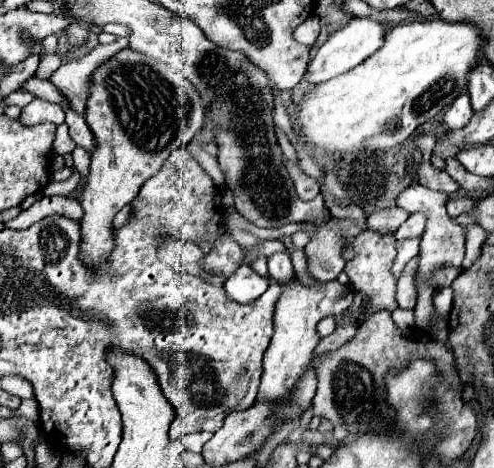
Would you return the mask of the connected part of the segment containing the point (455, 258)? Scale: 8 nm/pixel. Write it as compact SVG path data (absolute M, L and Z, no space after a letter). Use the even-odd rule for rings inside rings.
M412 185L408 189L404 189L398 195L398 207L406 209L408 213L424 213L426 215L426 231L424 231L424 239L420 243L420 265L418 265L418 273L432 273L440 263L450 263L460 267L462 259L464 259L464 243L466 243L466 229L462 225L458 225L446 211L446 201L448 195L440 193L440 191L432 191L428 187L422 185Z

